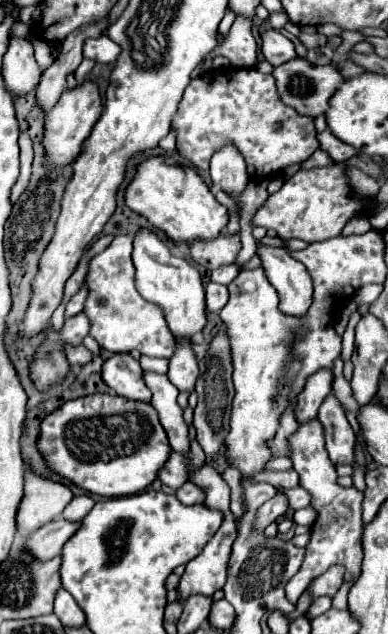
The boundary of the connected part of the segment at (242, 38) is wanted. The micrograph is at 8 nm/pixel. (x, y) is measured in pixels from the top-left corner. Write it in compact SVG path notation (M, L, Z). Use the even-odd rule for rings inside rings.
M236 16L226 40L208 55L200 75L213 69L213 60L218 55L226 56L234 68L254 68L258 64L252 20L246 20L246 16Z

